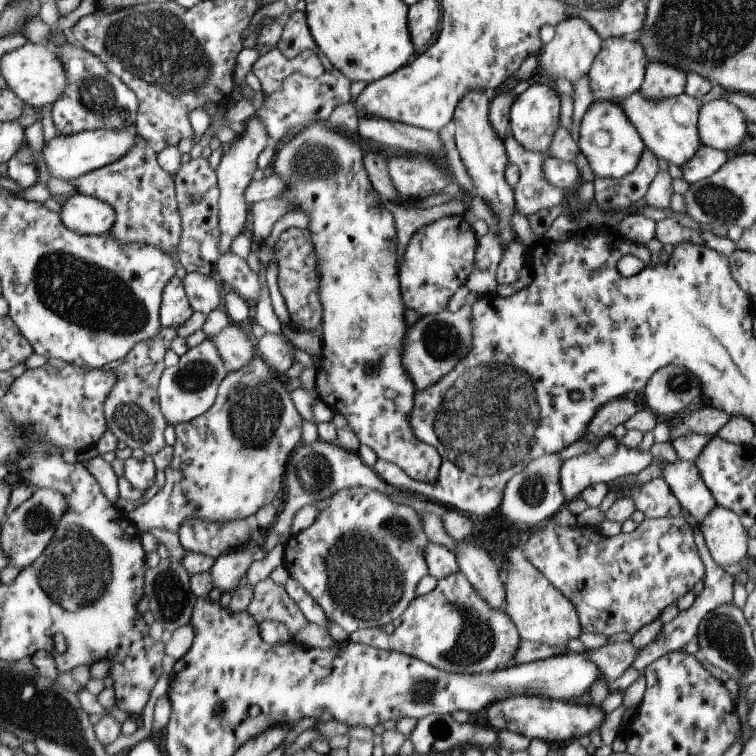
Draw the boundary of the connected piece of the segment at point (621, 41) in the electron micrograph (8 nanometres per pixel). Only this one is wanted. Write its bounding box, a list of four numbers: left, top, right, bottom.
[589,36,649,104]

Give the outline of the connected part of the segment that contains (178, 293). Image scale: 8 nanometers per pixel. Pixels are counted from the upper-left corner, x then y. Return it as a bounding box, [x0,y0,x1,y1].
[160,274,193,329]

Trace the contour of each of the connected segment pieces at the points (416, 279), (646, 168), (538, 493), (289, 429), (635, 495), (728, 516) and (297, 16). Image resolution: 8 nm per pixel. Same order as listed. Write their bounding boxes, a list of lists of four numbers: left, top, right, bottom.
[[398,215,478,318],[593,148,660,212],[499,453,566,529],[128,353,303,534],[608,476,681,518],[700,506,751,566],[277,10,321,60]]

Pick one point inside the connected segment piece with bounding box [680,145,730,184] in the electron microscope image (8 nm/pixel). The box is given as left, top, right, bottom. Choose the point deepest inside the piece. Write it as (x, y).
(707, 160)

